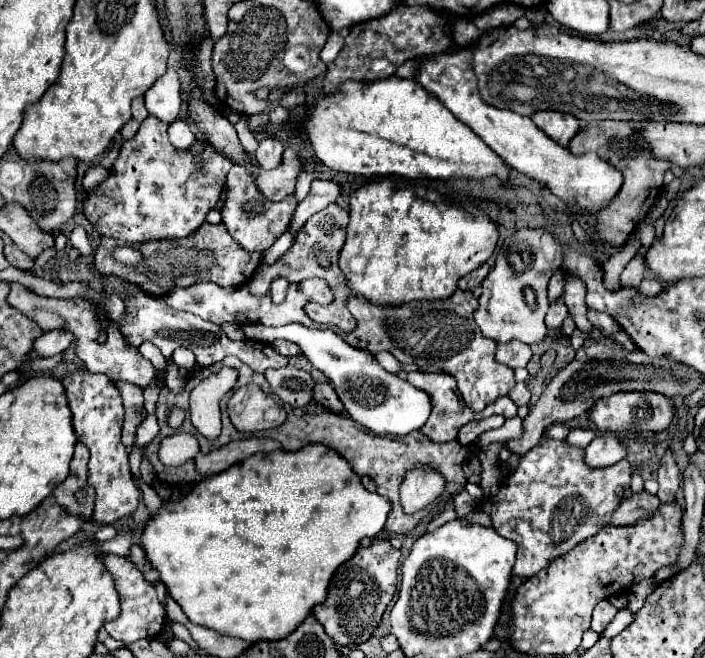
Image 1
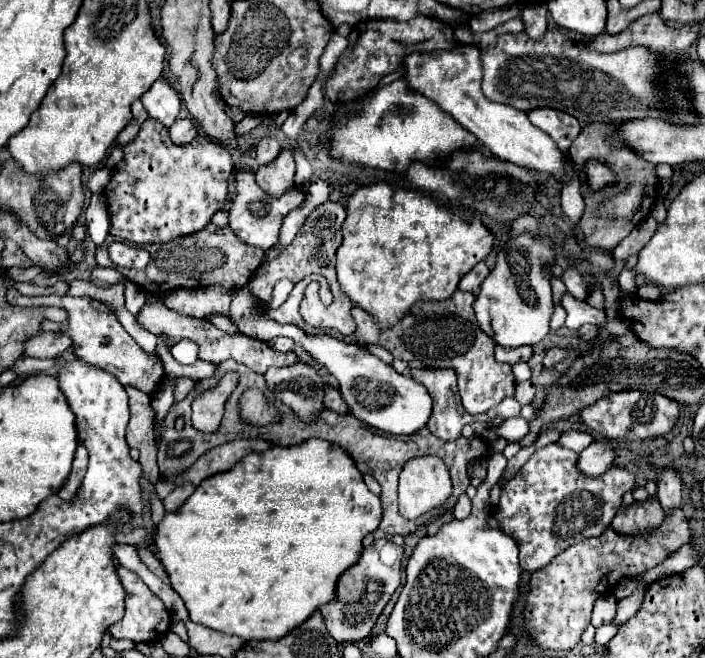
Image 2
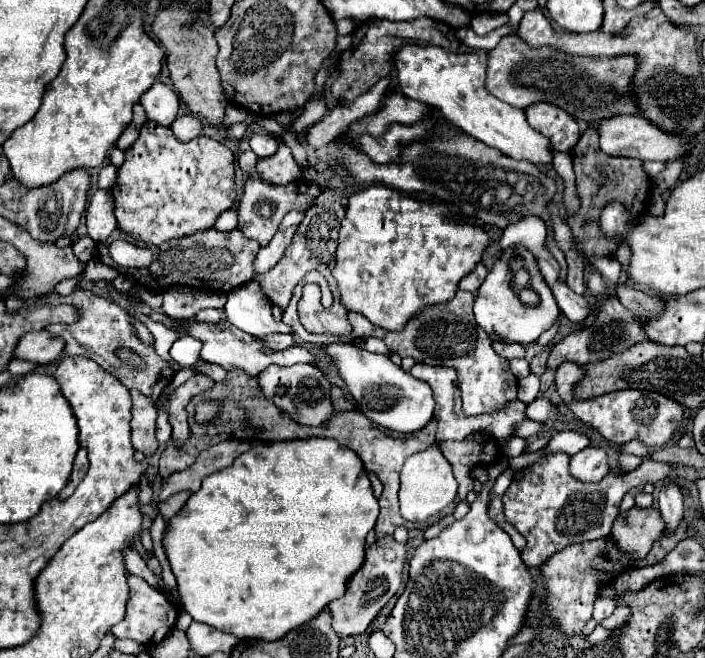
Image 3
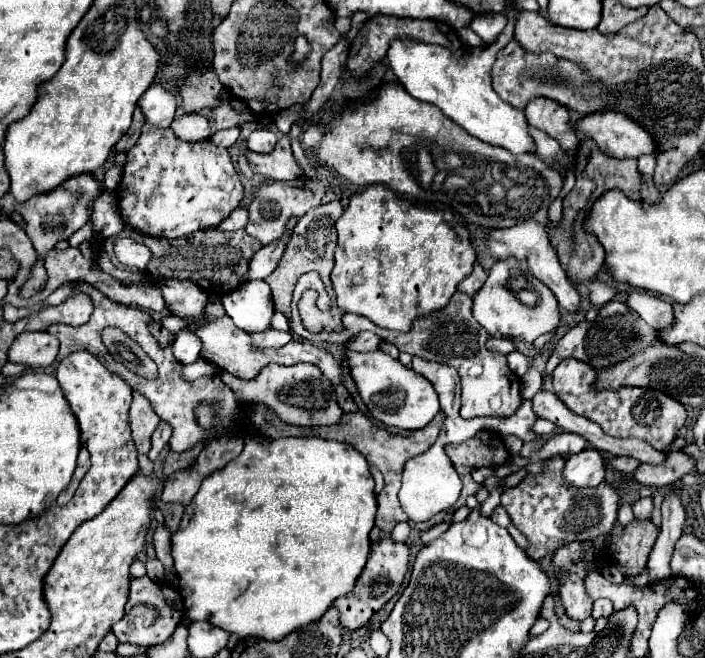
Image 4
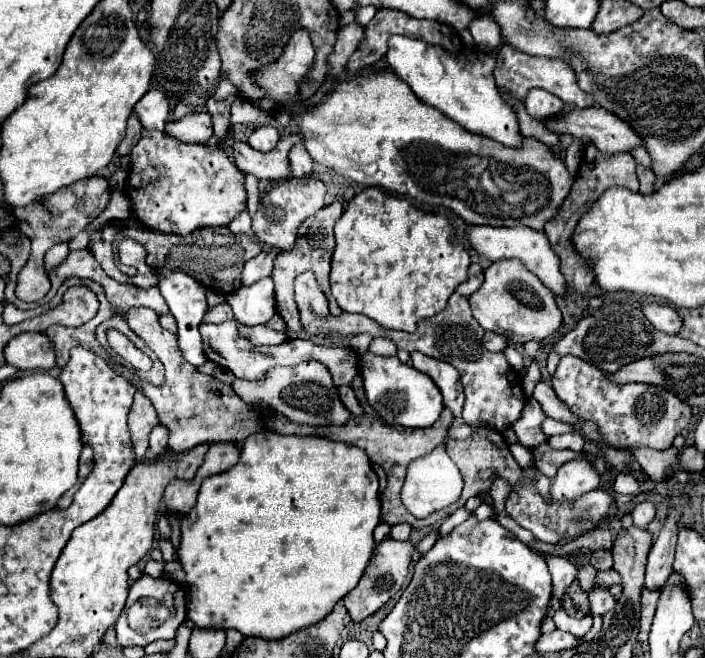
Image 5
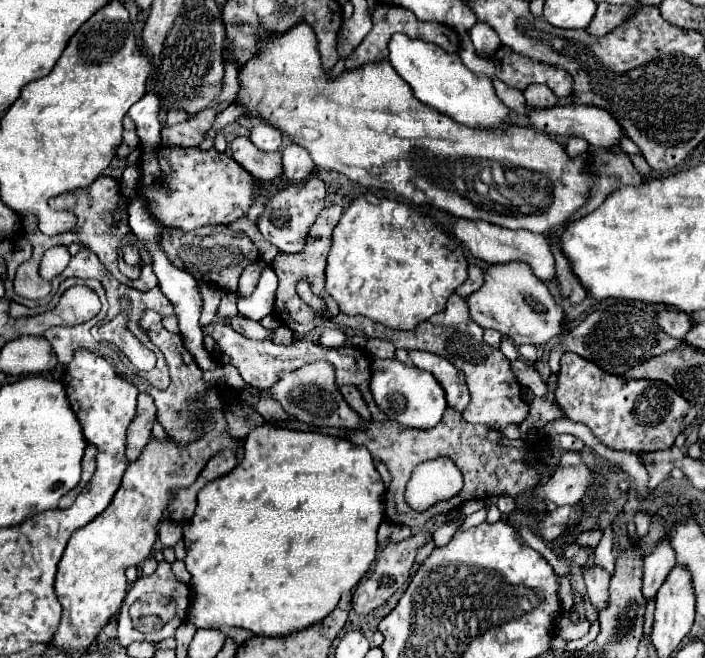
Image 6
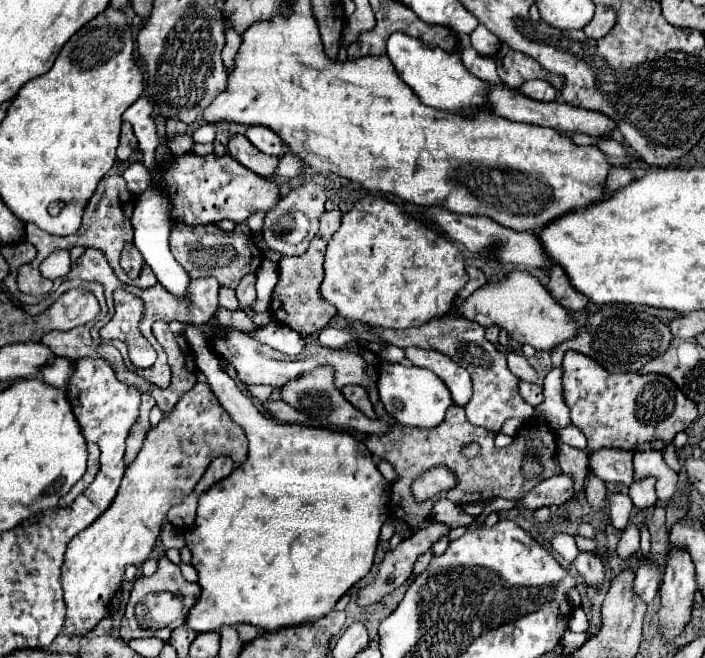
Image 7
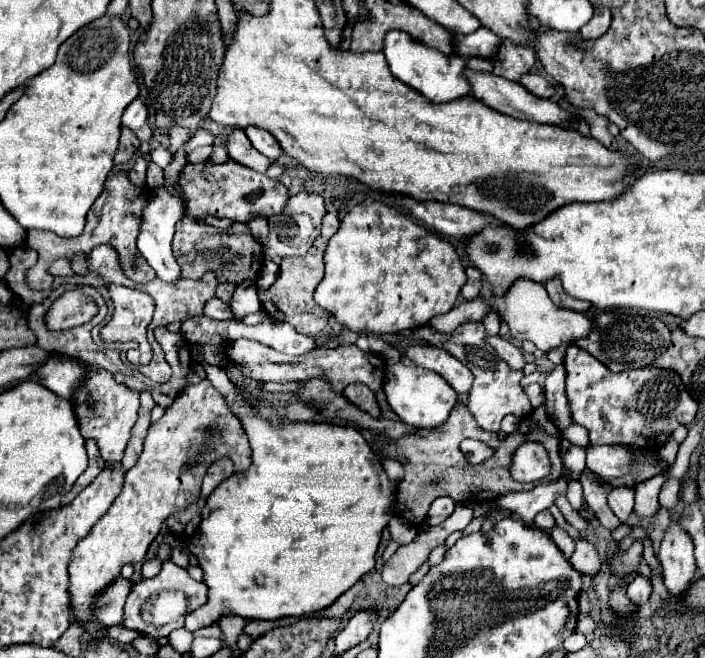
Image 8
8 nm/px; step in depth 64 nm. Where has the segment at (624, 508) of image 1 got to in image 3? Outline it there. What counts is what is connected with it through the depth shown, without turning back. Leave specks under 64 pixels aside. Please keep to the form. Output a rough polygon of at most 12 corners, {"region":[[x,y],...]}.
{"region":[[654,508],[618,516],[612,540],[634,562],[644,560],[662,536]]}

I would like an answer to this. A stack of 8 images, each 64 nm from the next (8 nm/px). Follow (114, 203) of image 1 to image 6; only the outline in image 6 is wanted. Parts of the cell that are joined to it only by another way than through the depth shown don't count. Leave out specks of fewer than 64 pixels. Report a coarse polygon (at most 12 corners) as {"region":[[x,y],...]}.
{"region":[[160,146],[140,190],[166,228],[230,224],[264,186],[228,154]]}

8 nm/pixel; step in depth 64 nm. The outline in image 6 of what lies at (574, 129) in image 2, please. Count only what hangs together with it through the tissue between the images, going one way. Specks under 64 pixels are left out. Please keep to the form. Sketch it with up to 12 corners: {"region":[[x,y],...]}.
{"region":[[544,84],[524,90],[526,104],[548,108],[558,104],[556,94]]}

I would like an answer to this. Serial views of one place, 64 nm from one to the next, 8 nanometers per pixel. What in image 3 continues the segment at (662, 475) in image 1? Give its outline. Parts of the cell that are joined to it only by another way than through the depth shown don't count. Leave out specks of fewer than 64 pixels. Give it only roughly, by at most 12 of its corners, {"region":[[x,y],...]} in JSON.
{"region":[[674,482],[662,486],[658,506],[664,534],[676,534],[684,520],[682,492]]}

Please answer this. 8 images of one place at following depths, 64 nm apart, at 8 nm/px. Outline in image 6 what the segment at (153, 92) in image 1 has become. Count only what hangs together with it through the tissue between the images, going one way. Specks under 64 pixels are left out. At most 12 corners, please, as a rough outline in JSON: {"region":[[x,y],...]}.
{"region":[[144,94],[128,116],[144,152],[160,146],[158,96]]}

